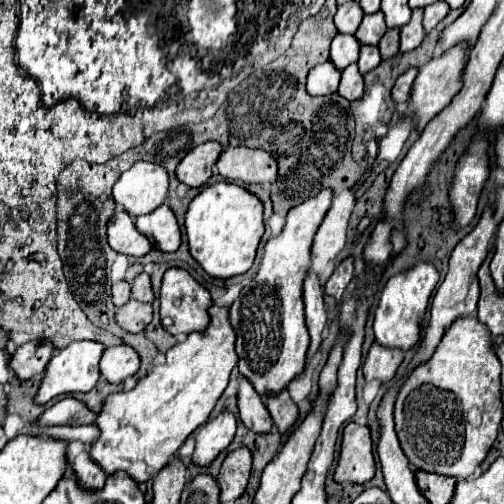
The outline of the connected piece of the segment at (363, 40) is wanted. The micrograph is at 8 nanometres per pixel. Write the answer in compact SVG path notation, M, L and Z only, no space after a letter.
M375 13L375 15L365 15L359 29L355 31L355 39L359 41L359 45L377 45L379 39L383 37L383 33L387 31L383 13Z

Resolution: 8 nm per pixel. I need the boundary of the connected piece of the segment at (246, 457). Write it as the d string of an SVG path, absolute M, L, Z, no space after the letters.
M241 447L227 455L223 467L219 471L217 483L221 489L221 501L235 501L243 495L251 473L251 451Z

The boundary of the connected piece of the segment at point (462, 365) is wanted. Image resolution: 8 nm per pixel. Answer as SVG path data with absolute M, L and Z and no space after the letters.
M463 317L455 321L455 325L451 325L451 329L447 329L443 339L439 341L433 357L427 363L419 365L397 393L395 431L399 435L401 449L413 469L455 479L467 479L473 475L473 471L485 461L499 433L503 415L499 373L501 365L491 349L491 333L485 329L485 325L479 323L477 317Z

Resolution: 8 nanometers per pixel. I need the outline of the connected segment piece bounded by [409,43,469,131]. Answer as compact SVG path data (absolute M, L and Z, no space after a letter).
M459 43L459 45L451 47L449 51L445 51L443 57L431 59L429 63L425 63L419 69L419 75L413 85L413 93L409 97L411 105L415 107L413 119L415 119L415 125L419 131L423 131L423 127L443 109L443 105L449 105L451 99L455 97L455 93L461 89L461 75L463 75L465 63L467 63L467 49L469 49L467 43Z

